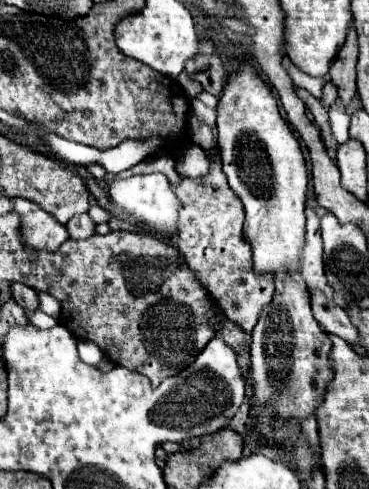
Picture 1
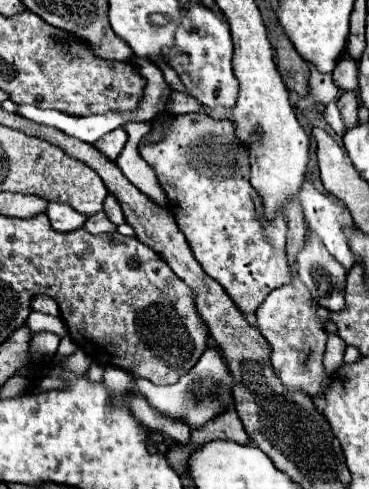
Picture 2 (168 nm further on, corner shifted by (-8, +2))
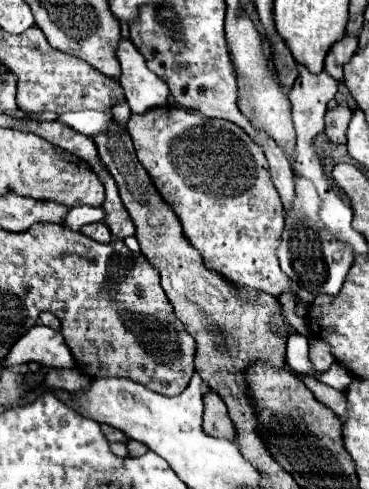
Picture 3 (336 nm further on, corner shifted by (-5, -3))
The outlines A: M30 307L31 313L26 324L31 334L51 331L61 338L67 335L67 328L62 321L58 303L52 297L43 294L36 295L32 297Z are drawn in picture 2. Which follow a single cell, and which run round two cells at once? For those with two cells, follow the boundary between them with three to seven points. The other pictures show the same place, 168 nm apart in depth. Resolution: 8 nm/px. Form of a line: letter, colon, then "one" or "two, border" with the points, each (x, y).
A: two, border (31, 310), (46, 313), (60, 316)

